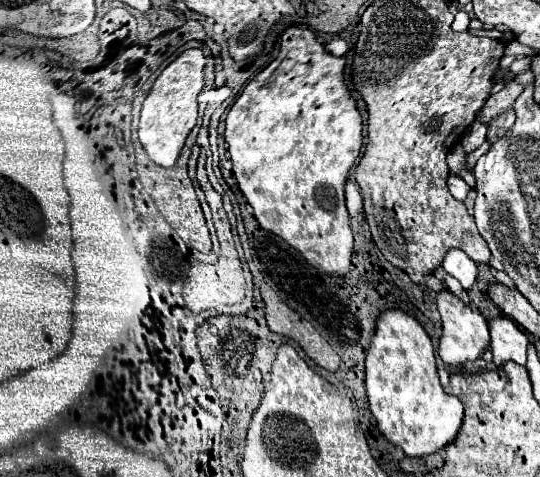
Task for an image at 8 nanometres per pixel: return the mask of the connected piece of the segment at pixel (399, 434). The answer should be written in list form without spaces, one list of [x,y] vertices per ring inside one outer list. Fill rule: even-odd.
[[[385,310],[377,318],[375,336],[371,340],[367,358],[365,358],[365,388],[371,412],[377,420],[379,432],[395,446],[403,448],[409,458],[423,458],[427,454],[443,450],[457,438],[457,432],[463,422],[463,404],[459,398],[443,392],[435,368],[435,352],[431,338],[423,330],[423,326],[401,310]]]

